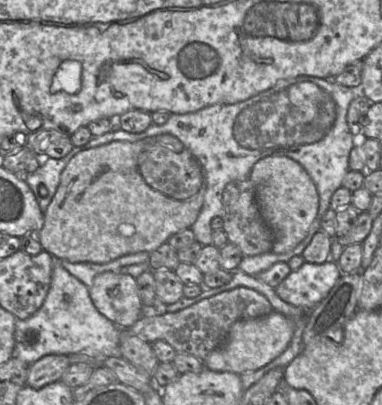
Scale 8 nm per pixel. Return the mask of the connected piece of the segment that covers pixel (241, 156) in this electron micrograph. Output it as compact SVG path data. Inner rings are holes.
M299 76L281 80L272 88L259 93L245 101L231 105L212 105L199 111L187 114L172 114L163 125L150 125L144 132L130 133L123 130L108 132L101 136L93 136L83 146L74 146L63 158L43 158L41 166L34 173L25 173L23 179L33 191L41 211L44 213L54 197L60 183L60 176L67 163L77 153L107 144L113 141L136 142L162 134L177 137L186 149L194 155L201 165L204 184L206 186L204 203L196 222L190 227L195 240L202 246L212 245L211 220L214 217L223 219L222 195L226 185L235 180L249 179L250 172L260 159L267 156L285 156L297 161L308 173L319 195L319 209L316 218L310 226L309 236L321 231L321 221L330 209L333 193L342 187L342 182L349 169L349 155L352 148L359 145L363 135L354 136L347 123L347 112L351 101L358 90L340 85L333 79Z

